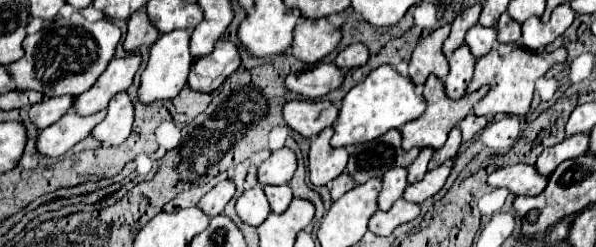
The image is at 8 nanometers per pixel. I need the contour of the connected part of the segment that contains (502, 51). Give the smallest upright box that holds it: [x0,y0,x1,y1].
[469,43,569,119]

